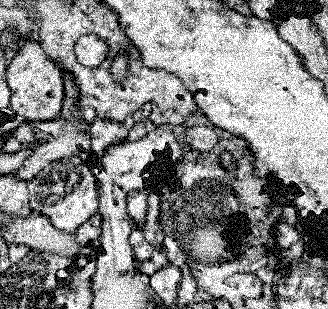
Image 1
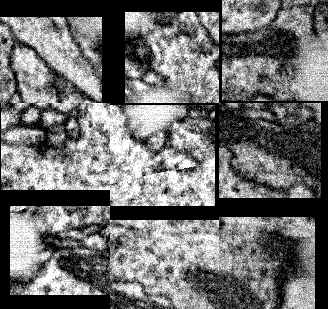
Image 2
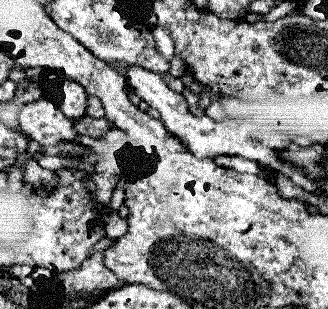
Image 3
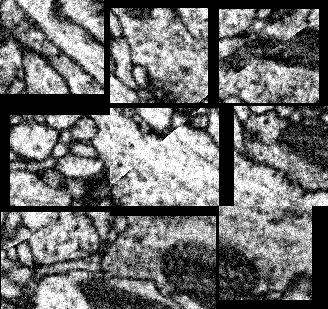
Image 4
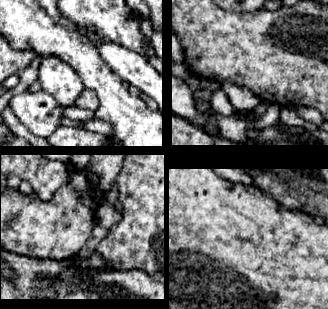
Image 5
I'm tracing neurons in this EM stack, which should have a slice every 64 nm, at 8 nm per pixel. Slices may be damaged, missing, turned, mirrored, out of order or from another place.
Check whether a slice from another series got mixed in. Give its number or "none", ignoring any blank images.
1

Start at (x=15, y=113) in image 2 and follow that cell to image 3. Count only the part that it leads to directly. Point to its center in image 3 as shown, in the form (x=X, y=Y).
(x=41, y=121)

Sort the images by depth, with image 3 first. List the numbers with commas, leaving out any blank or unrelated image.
3, 5, 4, 2

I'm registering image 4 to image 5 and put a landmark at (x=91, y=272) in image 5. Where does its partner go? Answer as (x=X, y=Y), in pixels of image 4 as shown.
(x=103, y=280)

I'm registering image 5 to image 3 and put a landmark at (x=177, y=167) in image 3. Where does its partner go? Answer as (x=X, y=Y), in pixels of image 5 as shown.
(x=182, y=181)

